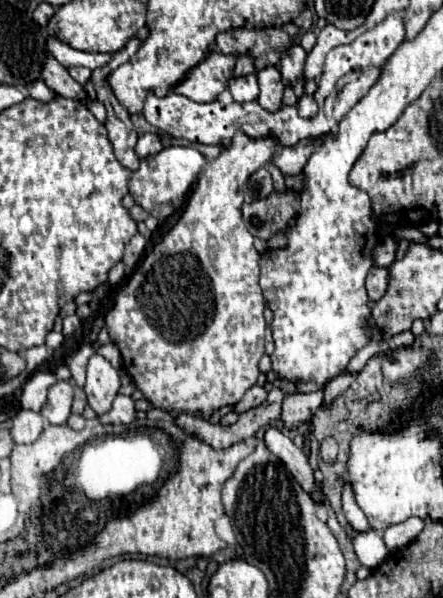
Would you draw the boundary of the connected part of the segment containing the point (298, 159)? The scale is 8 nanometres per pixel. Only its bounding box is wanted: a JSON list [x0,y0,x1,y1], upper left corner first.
[273,140,323,174]

